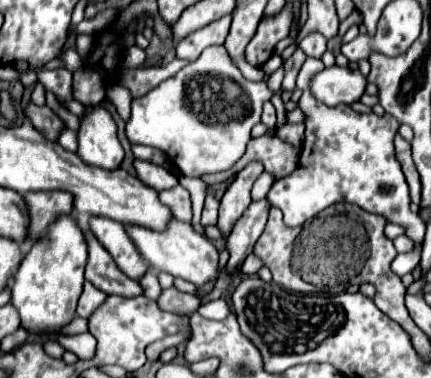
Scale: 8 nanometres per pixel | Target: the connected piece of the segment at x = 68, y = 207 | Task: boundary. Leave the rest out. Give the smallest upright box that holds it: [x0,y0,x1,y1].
[25,193,73,239]

